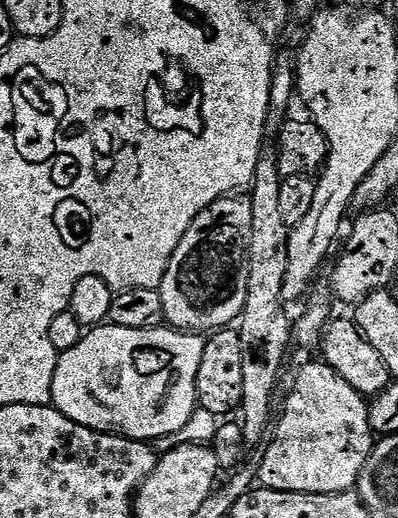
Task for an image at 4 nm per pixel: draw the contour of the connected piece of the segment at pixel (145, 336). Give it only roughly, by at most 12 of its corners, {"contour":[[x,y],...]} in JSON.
{"contour":[[99,325],[52,405],[153,441],[199,408],[201,334]]}

